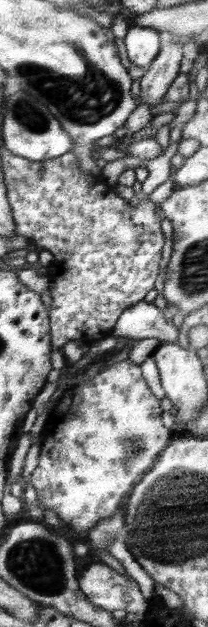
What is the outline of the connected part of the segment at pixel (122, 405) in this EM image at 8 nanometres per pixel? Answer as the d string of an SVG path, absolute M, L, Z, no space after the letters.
M130 359L107 366L90 381L76 383L68 393L48 410L39 462L30 475L30 484L35 487L45 511L54 510L67 527L73 526L78 535L85 536L90 526L117 513L124 493L142 479L140 475L165 451L170 431L160 419L160 399L150 391L140 365Z

